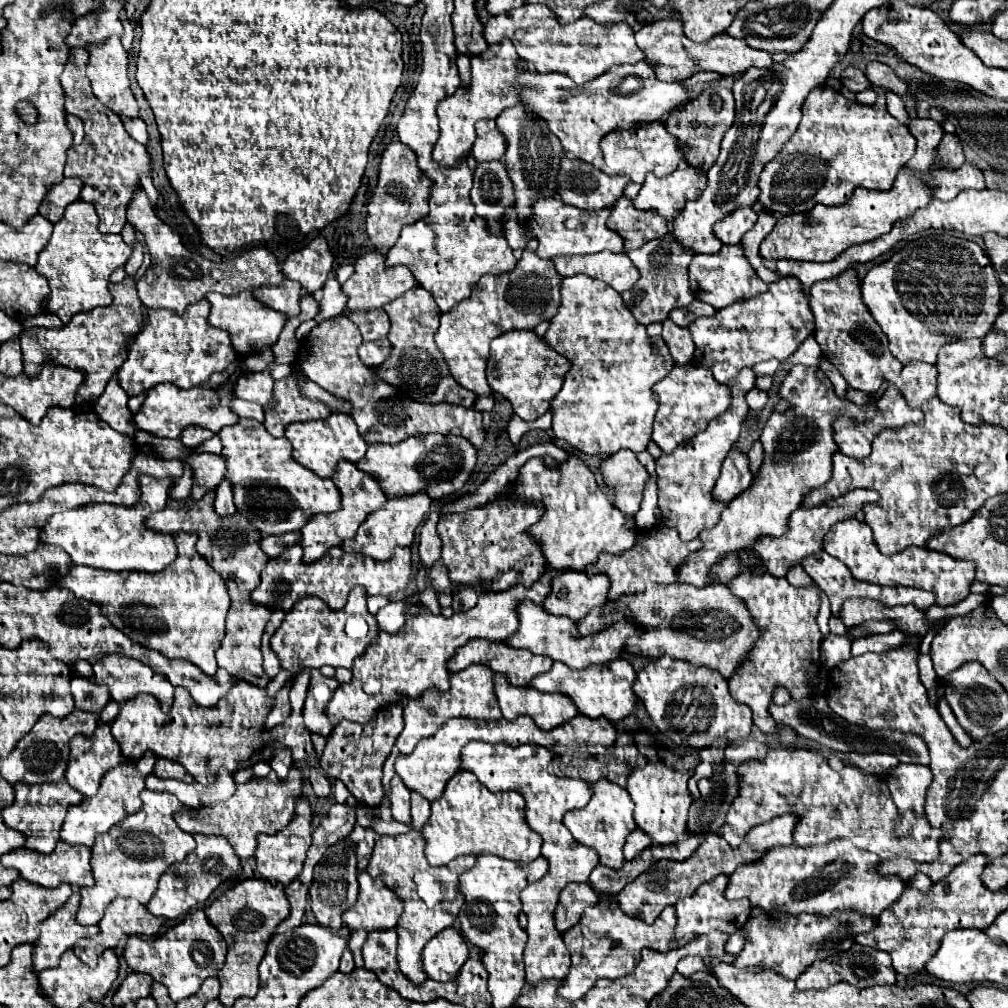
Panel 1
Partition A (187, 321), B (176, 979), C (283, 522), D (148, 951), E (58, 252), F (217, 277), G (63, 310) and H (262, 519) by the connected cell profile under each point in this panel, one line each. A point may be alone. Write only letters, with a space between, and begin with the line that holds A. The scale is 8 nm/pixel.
A
B D
C H
E G
F

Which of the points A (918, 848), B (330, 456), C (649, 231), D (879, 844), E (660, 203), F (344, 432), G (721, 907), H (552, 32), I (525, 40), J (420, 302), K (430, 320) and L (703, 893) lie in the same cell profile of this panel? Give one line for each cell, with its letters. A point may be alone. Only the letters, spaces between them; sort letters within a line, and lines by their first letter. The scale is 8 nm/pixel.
A D
B F
C
E
G L
H I
J K

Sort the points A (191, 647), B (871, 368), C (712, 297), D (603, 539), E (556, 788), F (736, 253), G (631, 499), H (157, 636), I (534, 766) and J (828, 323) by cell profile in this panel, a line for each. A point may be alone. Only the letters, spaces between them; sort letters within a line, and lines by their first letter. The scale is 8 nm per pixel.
A H
B J
C F
D
E I
G

